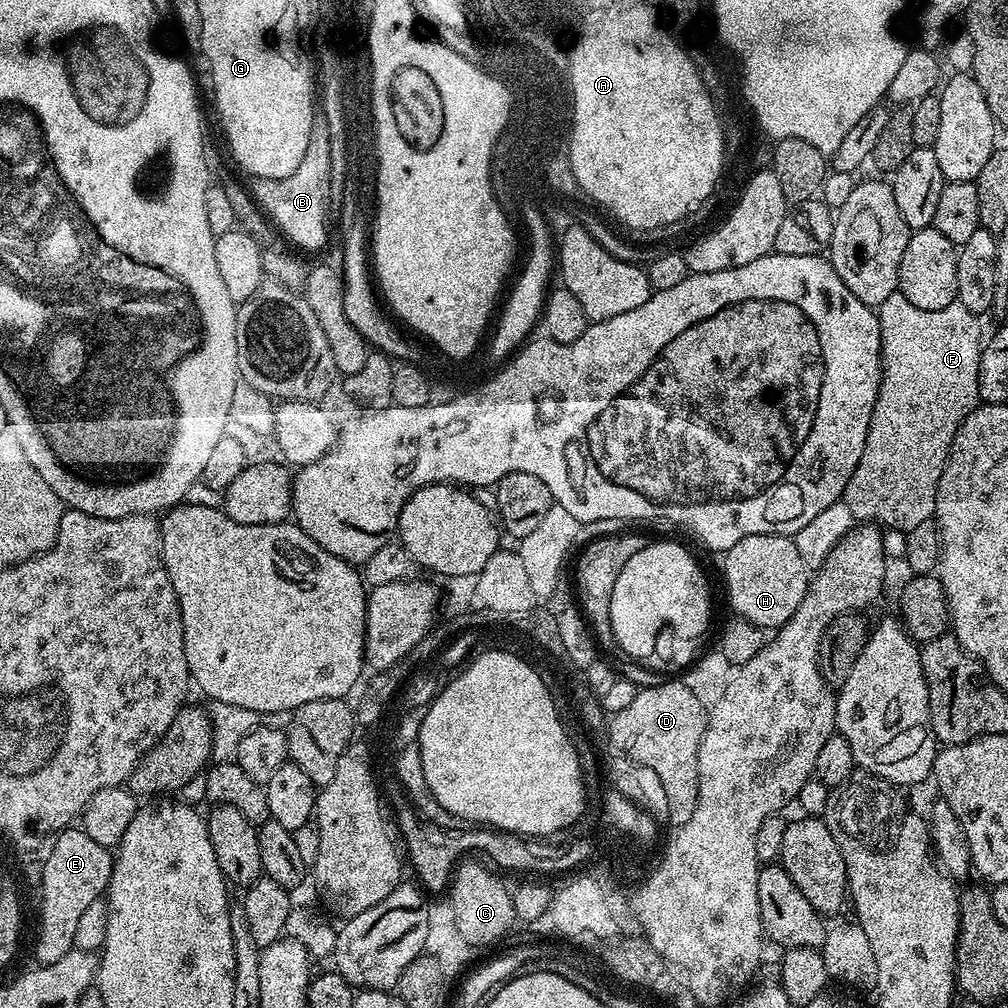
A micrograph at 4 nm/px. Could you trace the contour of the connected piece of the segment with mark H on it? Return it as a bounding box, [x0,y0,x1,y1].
[723,535,810,630]

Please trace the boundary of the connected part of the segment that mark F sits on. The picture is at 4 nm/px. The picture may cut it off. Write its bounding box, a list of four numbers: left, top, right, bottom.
[842,290,982,534]

